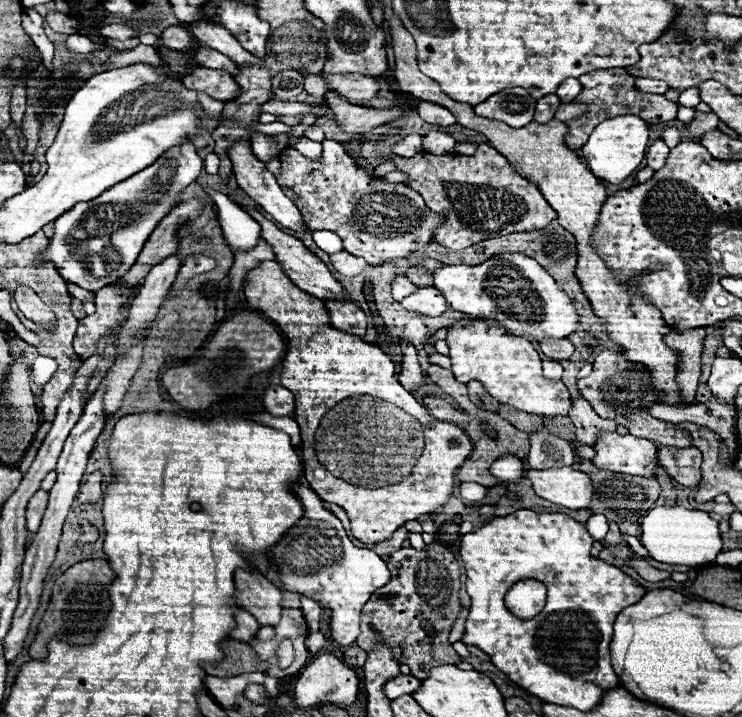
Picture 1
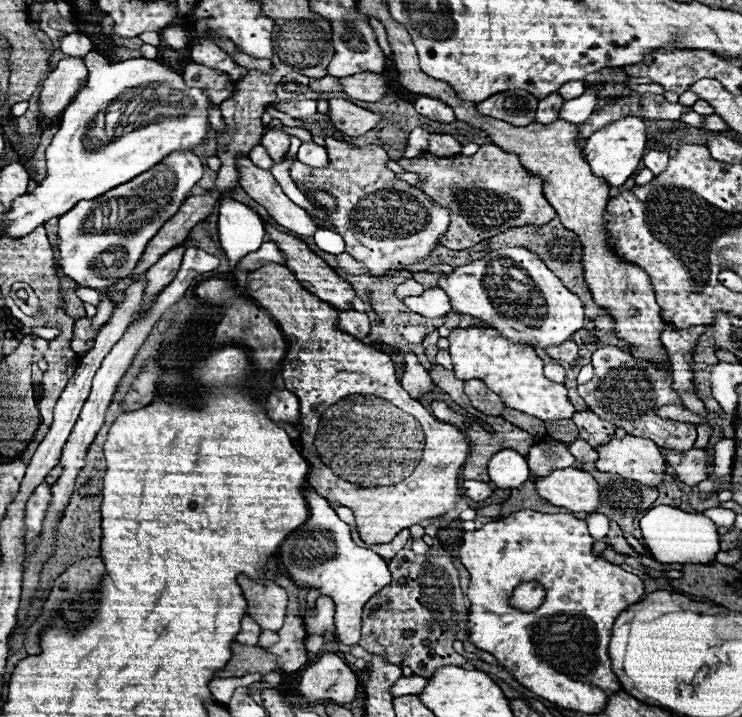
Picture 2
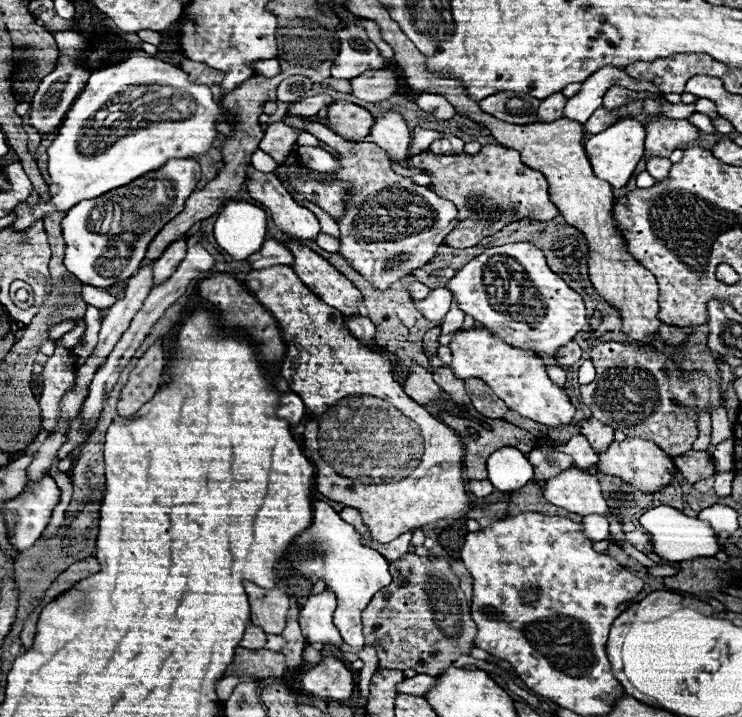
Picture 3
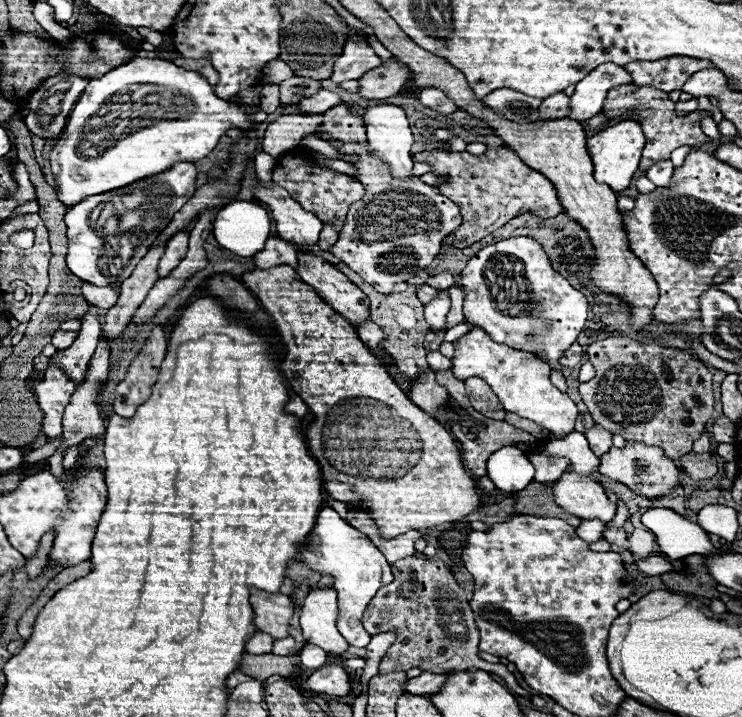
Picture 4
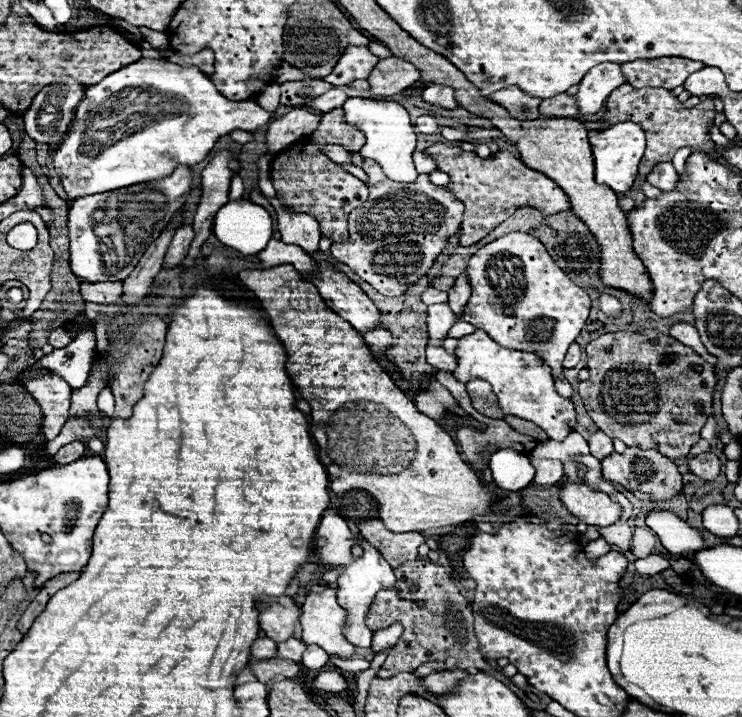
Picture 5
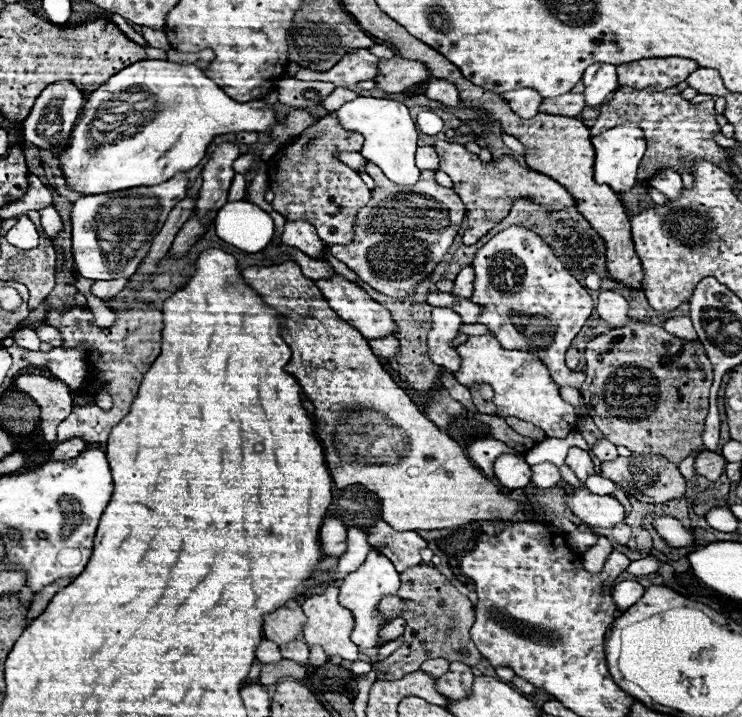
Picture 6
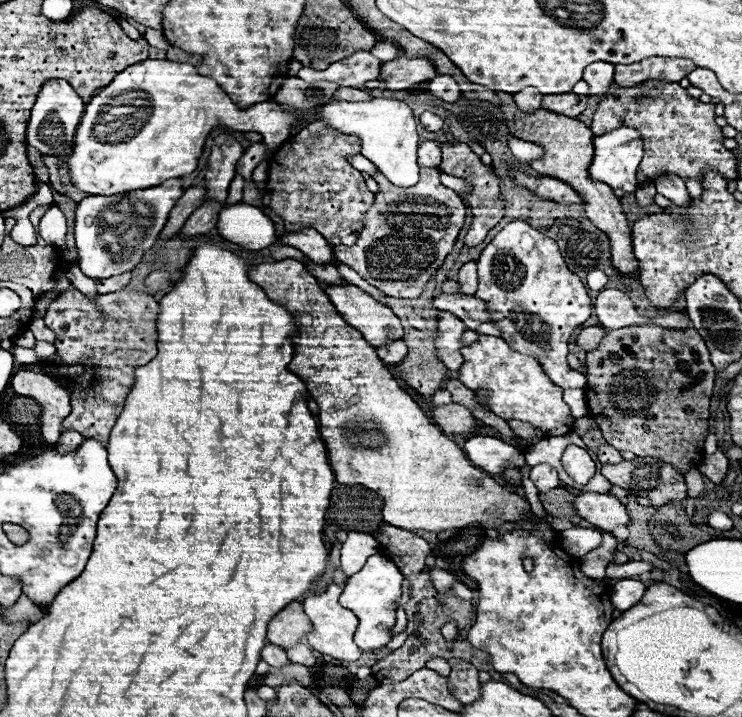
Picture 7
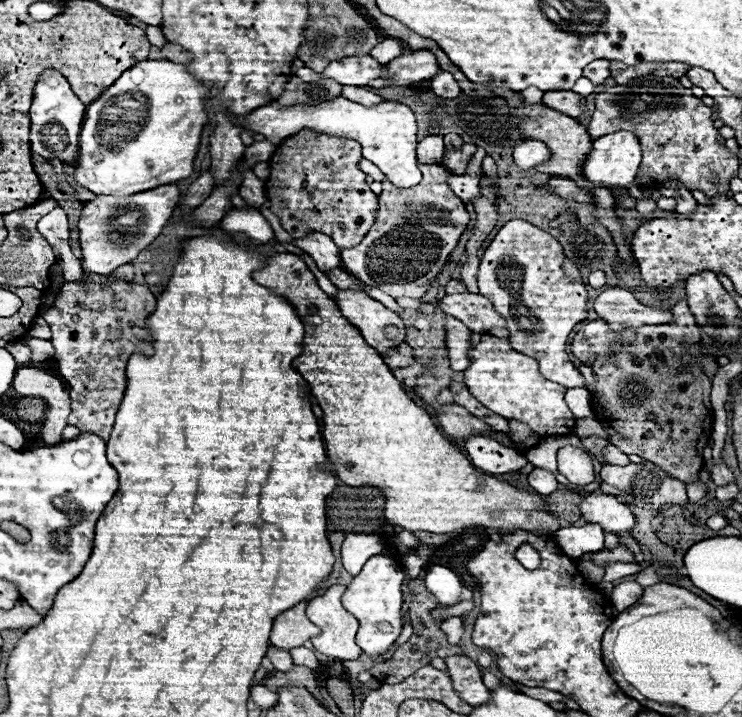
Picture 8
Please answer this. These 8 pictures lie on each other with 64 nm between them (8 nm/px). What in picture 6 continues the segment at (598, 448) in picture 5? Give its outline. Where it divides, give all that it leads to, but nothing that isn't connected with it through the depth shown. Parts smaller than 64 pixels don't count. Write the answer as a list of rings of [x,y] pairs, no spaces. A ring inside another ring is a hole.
[[[598,440],[596,444],[594,444],[594,450],[592,450],[594,454],[596,454],[596,458],[598,460],[602,460],[602,462],[608,462],[608,460],[616,460],[618,458],[618,452],[616,452],[616,446],[614,444],[610,444],[608,440]]]

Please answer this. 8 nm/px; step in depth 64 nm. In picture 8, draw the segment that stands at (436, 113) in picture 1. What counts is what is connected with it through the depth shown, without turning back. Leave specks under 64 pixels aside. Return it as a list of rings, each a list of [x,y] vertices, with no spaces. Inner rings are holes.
[[[440,72],[438,76],[432,78],[432,92],[436,96],[442,96],[442,98],[454,98],[462,90],[450,72]]]

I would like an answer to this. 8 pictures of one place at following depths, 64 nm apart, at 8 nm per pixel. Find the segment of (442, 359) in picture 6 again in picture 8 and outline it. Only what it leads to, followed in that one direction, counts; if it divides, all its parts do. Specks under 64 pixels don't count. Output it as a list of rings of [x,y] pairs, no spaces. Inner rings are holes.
[[[446,316],[446,332],[446,350],[450,364],[456,372],[464,372],[472,362],[468,358],[468,352],[474,348],[470,342],[472,332],[460,320],[454,320],[450,316]]]

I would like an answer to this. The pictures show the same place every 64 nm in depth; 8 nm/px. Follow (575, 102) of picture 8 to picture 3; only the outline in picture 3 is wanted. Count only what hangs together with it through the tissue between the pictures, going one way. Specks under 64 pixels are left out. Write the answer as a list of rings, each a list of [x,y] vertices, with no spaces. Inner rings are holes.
[[[556,92],[554,96],[548,96],[546,100],[542,100],[540,108],[538,108],[538,120],[542,122],[554,122],[558,118],[564,116],[564,106],[566,106],[566,96],[562,96],[560,92]]]

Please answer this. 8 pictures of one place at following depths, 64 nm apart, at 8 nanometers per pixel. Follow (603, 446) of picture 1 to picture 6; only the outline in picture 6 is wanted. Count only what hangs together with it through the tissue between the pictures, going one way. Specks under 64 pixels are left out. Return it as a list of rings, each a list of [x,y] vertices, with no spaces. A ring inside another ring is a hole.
[[[632,454],[628,458],[620,456],[614,462],[602,462],[602,476],[620,484],[630,496],[634,496],[644,504],[664,504],[674,498],[684,498],[686,494],[686,480],[678,472],[678,466],[658,454],[650,454],[650,456]]]

